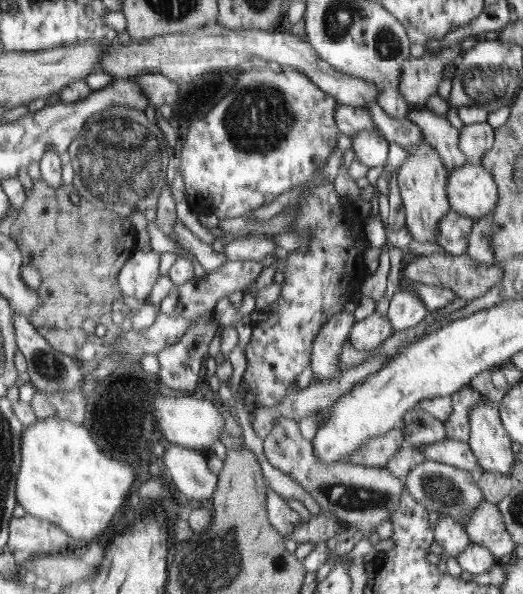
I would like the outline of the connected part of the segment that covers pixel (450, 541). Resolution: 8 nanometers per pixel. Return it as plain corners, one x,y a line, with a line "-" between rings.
442,516
434,527
434,540
442,546
448,555
460,556
460,552
470,543
470,537
456,518

